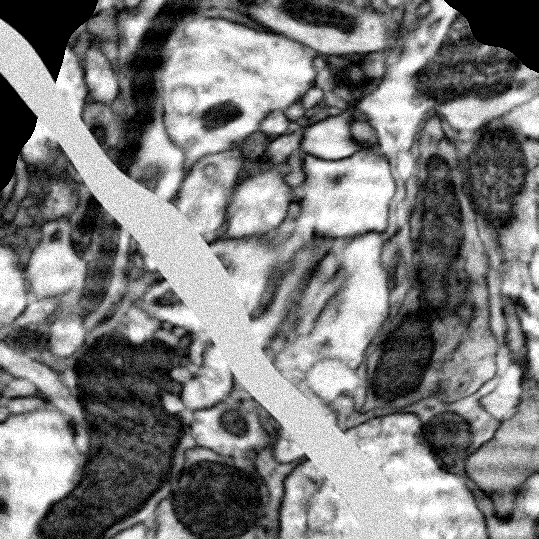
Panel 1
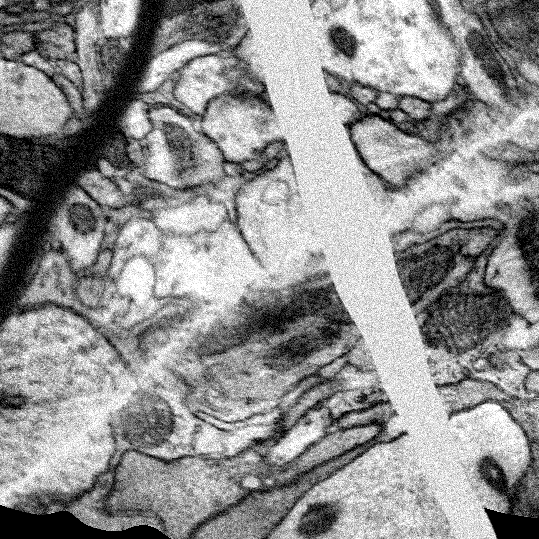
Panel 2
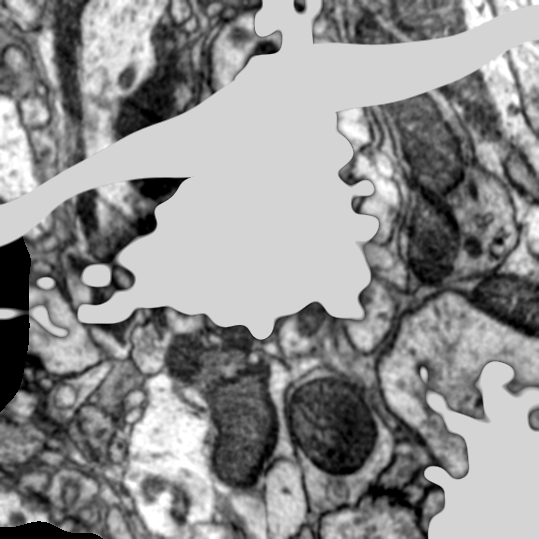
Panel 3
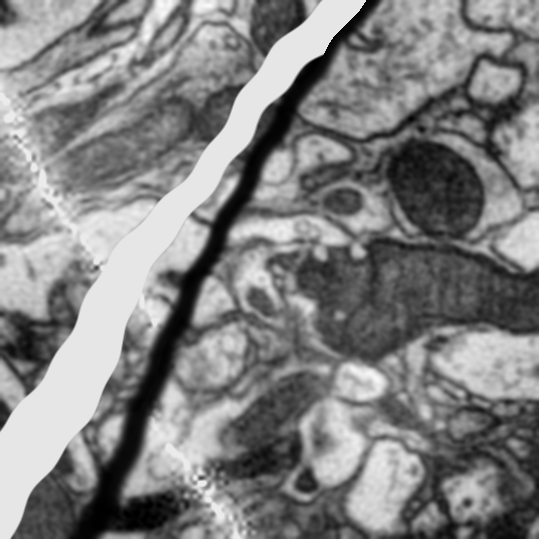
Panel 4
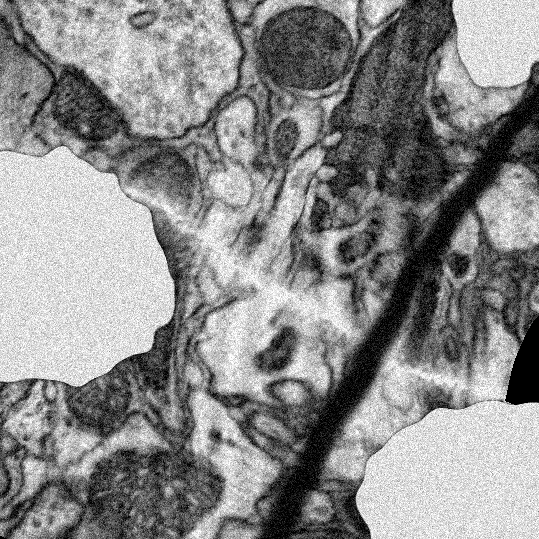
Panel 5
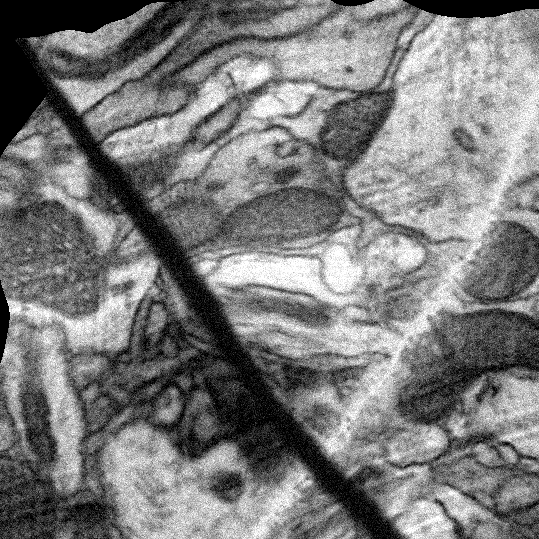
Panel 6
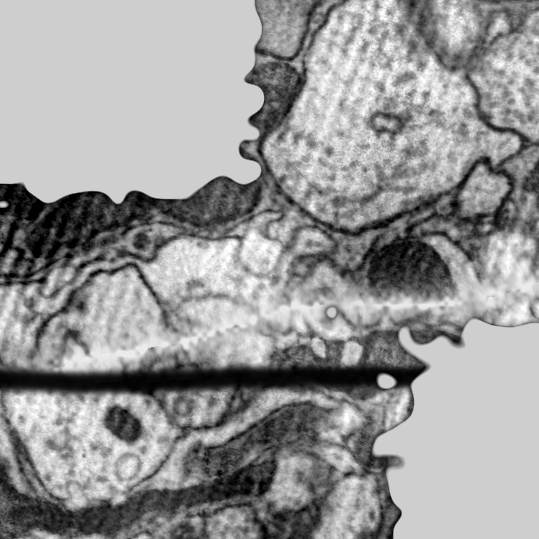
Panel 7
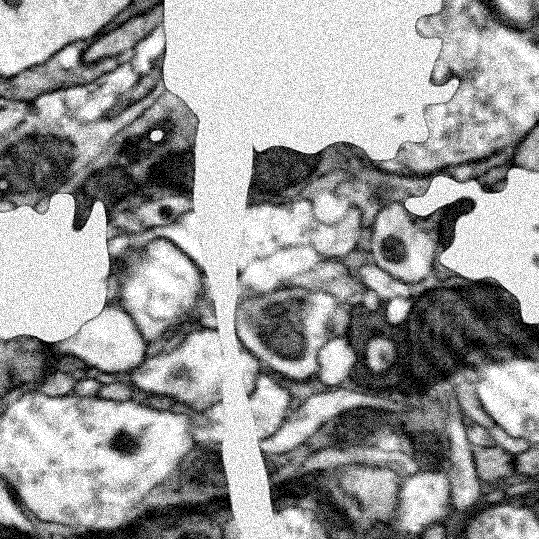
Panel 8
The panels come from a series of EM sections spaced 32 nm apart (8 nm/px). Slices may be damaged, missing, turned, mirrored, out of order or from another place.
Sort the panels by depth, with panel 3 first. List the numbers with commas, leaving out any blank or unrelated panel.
3, 6, 5, 4, 1, 7, 2, 8

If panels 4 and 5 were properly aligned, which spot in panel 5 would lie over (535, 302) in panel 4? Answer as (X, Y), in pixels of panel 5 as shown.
(431, 3)

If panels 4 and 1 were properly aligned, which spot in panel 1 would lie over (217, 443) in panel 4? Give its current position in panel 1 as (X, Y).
(149, 165)

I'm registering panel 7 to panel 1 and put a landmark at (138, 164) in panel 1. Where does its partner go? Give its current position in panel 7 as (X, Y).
(194, 481)

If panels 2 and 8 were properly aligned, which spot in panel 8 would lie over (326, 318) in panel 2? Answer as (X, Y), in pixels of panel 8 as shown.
(129, 170)

